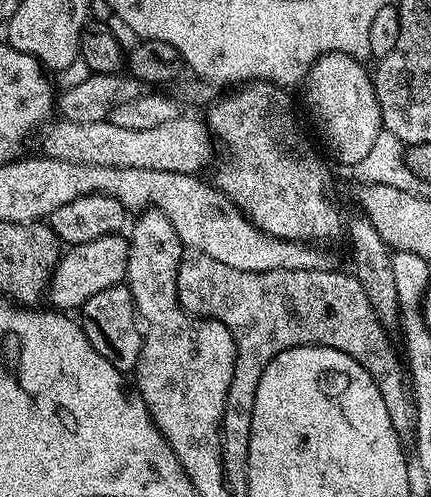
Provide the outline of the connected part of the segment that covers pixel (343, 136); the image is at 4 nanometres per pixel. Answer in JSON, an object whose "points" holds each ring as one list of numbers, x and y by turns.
{"points":[[329,52,317,60,303,81,303,98,311,122,326,150,345,168,368,155,383,129,374,81,360,61,343,52]]}

